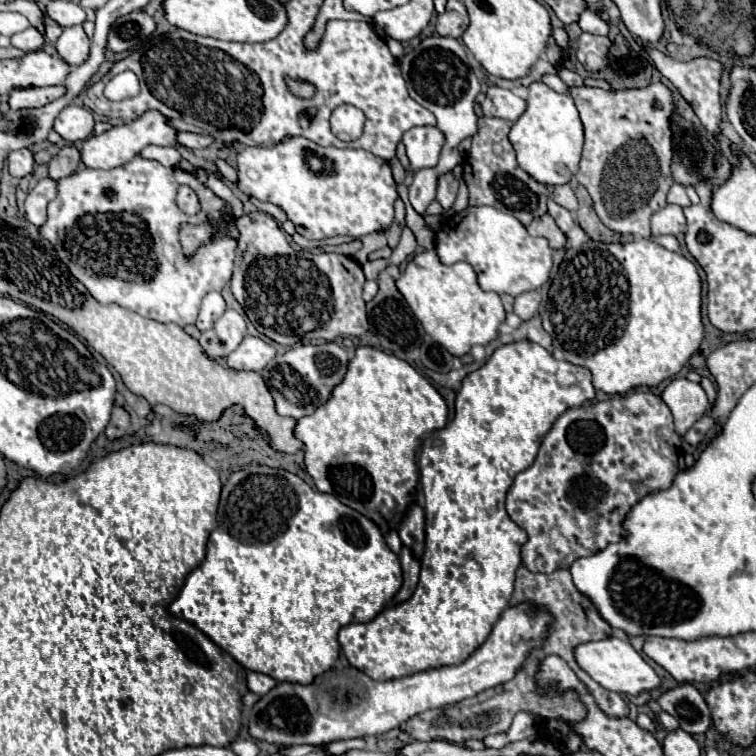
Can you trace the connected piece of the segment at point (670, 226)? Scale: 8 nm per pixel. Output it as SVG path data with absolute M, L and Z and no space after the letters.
M667 205L651 217L651 235L679 235L685 231L685 215L679 205Z

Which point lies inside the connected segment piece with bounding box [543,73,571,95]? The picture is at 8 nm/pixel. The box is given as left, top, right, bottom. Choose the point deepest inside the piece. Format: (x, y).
(553, 81)

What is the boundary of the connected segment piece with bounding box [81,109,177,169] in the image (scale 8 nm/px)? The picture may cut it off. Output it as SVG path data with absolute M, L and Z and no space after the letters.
M155 109L145 111L143 115L139 115L137 119L129 121L129 123L115 125L109 131L105 131L103 135L91 135L83 143L81 161L91 169L113 169L113 167L129 163L147 145L159 145L159 147L175 147L177 145L177 129L171 127L169 119Z

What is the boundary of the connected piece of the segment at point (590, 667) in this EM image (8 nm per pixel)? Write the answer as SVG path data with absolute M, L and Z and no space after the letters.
M609 637L595 643L583 643L575 647L575 659L583 671L587 671L601 687L621 693L621 695L639 695L643 691L653 691L661 687L659 675L653 671L651 665L623 639Z

